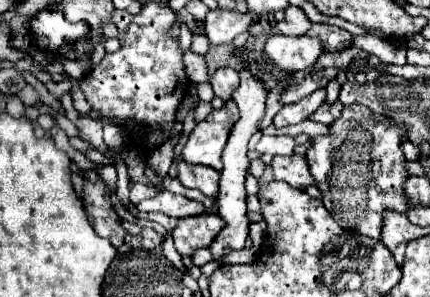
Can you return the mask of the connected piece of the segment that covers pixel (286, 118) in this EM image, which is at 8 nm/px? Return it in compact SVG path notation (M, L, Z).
M316 89L312 95L304 97L302 101L298 101L294 105L288 105L288 107L282 107L278 111L278 115L274 117L274 127L280 129L280 127L302 123L322 105L324 99L326 99L326 89Z

